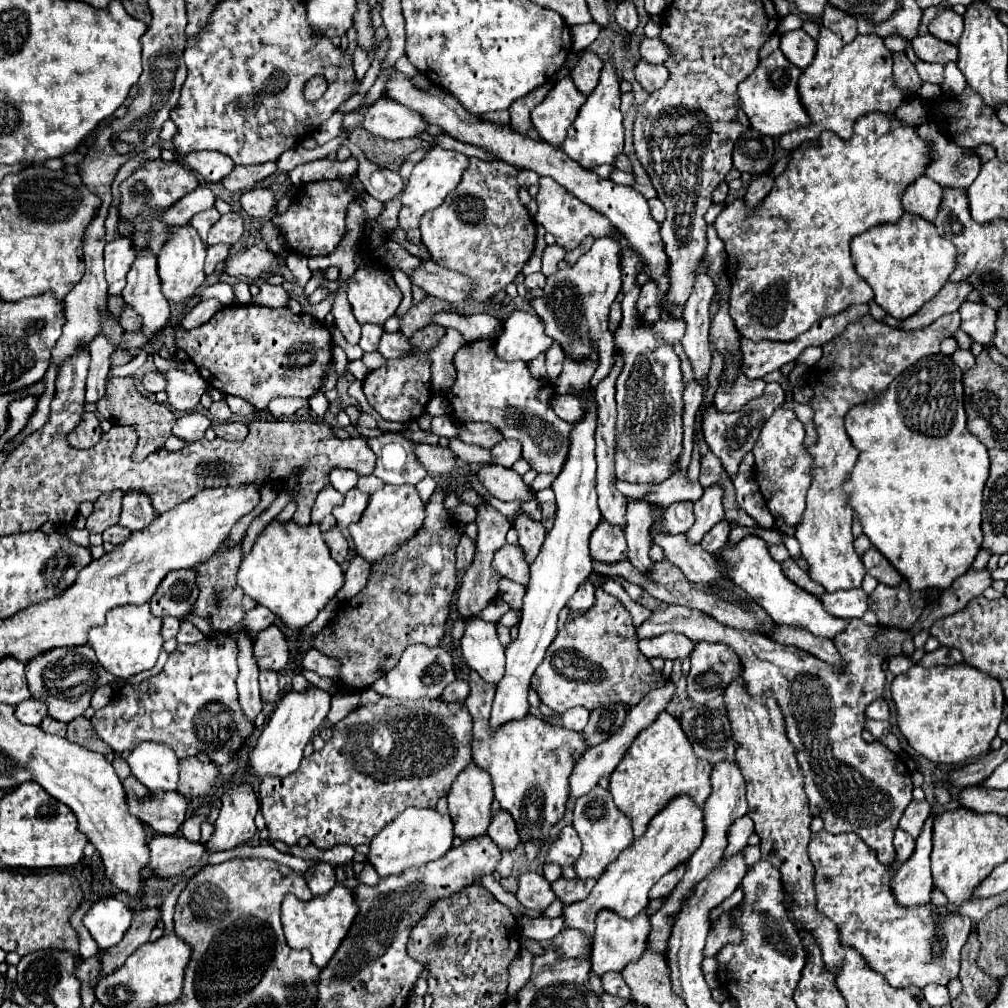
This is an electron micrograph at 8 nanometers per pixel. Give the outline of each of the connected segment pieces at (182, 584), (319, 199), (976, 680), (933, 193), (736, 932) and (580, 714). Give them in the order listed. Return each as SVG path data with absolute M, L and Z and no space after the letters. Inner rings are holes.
M175 570L167 574L151 598L151 612L155 616L173 616L183 620L193 612L193 602L197 600L197 584L195 570Z
M321 180L301 186L289 206L281 216L275 216L273 222L283 232L289 248L303 256L329 256L345 236L345 210L351 200L361 194L361 182L351 180Z
M911 666L905 674L895 676L891 696L897 710L897 726L909 746L933 762L957 764L977 758L989 750L1003 720L1003 690L999 680L969 666Z
M923 176L905 190L903 208L905 212L921 216L927 222L935 222L941 198L943 198L943 188L931 178Z
M723 914L715 924L713 930L707 936L707 946L705 946L705 956L715 956L725 944L741 942L741 930L733 926L731 914Z
M571 708L565 714L561 714L561 724L567 730L581 732L587 726L587 722L589 722L589 710L585 710L585 708Z

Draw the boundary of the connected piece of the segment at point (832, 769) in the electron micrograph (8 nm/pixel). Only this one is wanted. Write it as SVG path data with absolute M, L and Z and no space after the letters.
M667 606L665 610L655 610L637 628L639 638L653 638L653 636L665 634L665 632L685 634L693 642L699 642L699 640L723 642L723 644L729 644L737 652L737 656L743 662L743 682L747 686L747 692L751 696L761 696L765 690L773 692L773 698L777 700L777 704L783 712L787 738L795 746L795 752L797 752L795 756L797 756L797 762L799 762L801 772L805 776L803 788L809 798L811 814L823 818L827 832L831 832L831 834L855 832L857 836L861 836L861 840L867 846L871 846L877 852L877 858L883 864L887 864L887 866L895 864L897 856L895 856L895 848L893 848L893 834L897 830L903 810L913 800L913 796L911 796L913 782L909 778L907 766L901 762L901 758L897 754L893 754L881 742L869 744L861 738L863 724L865 724L865 708L873 700L883 696L883 686L885 686L883 662L887 658L881 652L871 654L867 650L867 644L879 634L879 626L877 624L869 626L861 620L851 620L849 626L843 632L839 632L837 638L833 638L833 642L841 654L841 660L843 660L841 668L835 664L827 664L827 662L823 662L823 660L819 660L819 658L811 656L809 652L799 650L795 646L781 646L763 634L753 634L749 630L729 628L729 626L701 614L699 610L685 608L685 606Z

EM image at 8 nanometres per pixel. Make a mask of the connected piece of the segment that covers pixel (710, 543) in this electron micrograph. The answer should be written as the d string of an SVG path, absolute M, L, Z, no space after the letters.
M723 520L723 522L719 522L717 526L713 526L707 534L705 534L705 538L703 538L703 550L707 550L709 554L713 554L713 552L717 552L721 546L725 546L725 542L727 542L727 538L729 538L729 522L727 520Z

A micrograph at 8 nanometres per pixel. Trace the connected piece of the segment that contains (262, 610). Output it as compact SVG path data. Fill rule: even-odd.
M255 606L253 610L249 610L249 614L245 614L241 626L243 626L245 632L257 634L257 632L269 628L269 626L273 624L273 620L275 620L275 614L271 614L269 608L265 608L265 606Z

